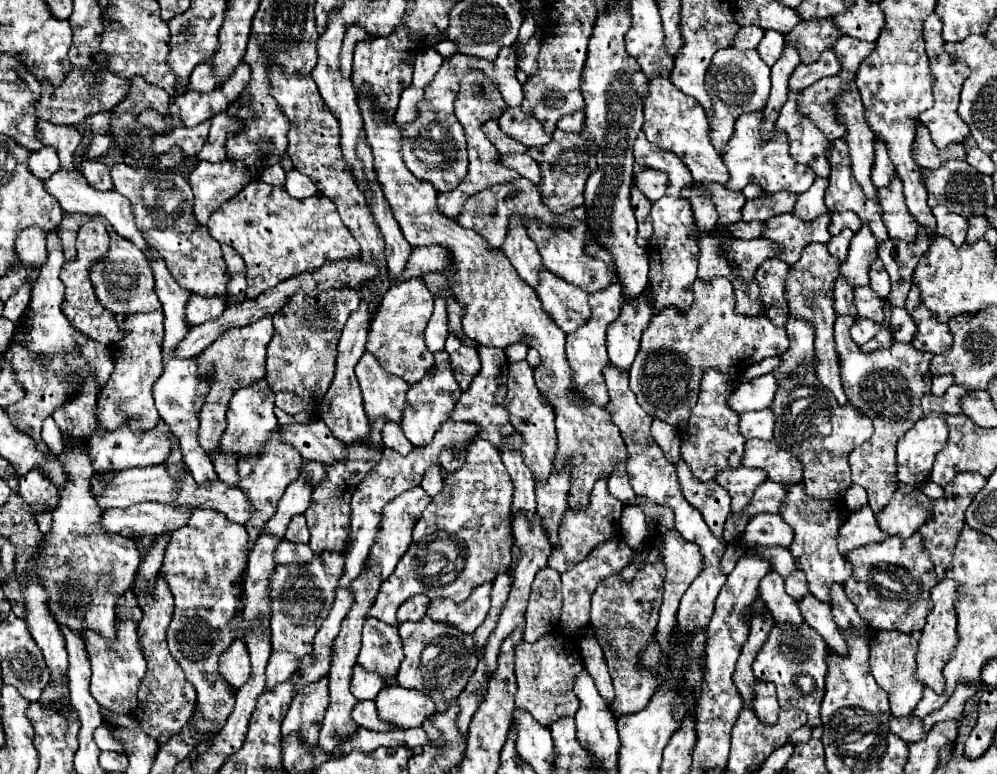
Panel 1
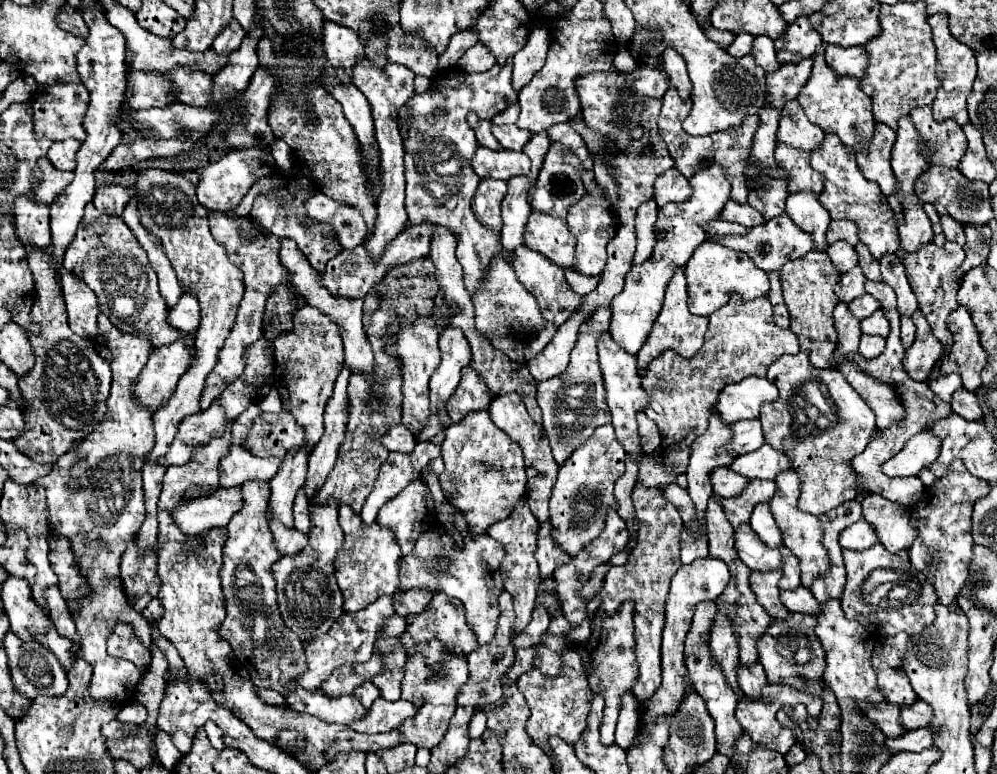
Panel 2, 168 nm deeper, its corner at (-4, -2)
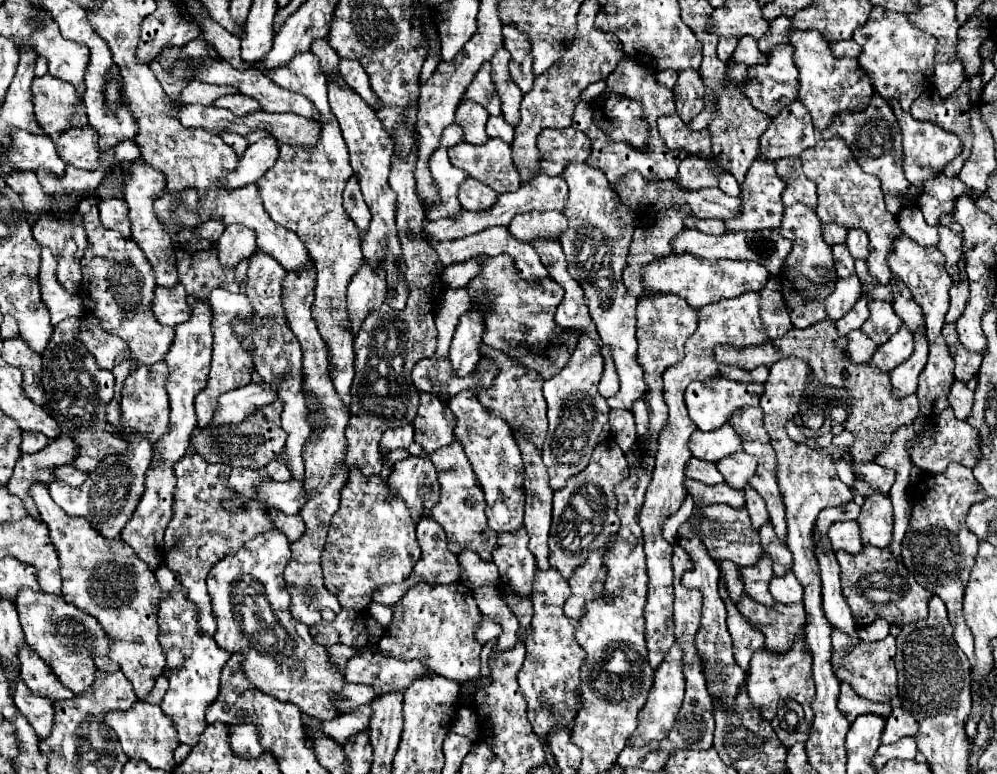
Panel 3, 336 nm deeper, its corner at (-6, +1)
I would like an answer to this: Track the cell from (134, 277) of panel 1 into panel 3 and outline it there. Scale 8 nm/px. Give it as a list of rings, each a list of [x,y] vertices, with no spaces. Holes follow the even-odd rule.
[[[91,205],[89,213],[83,215],[83,225],[87,231],[87,249],[81,257],[83,279],[77,295],[83,299],[87,313],[99,317],[105,331],[127,341],[139,365],[161,361],[173,343],[175,331],[161,325],[151,311],[157,279],[145,253],[133,239],[125,239],[119,231],[105,229],[99,221],[97,205]],[[121,251],[127,251],[127,255],[119,255]]]

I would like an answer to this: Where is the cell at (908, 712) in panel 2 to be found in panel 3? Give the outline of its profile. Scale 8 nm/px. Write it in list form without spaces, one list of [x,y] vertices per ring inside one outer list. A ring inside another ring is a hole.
[[[897,705],[893,709],[893,713],[887,717],[887,723],[885,723],[881,741],[883,743],[895,743],[901,737],[915,735],[917,731],[919,731],[919,723],[915,721],[915,717],[907,709],[903,709],[901,705]]]

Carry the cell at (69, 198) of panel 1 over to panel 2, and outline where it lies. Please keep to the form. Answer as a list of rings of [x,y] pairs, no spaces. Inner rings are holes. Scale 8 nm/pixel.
[[[47,156],[41,158],[41,162],[37,162],[37,164],[41,166],[43,174],[41,174],[41,182],[37,182],[37,186],[33,186],[33,192],[37,194],[37,202],[53,204],[57,194],[61,190],[65,190],[65,186],[73,180],[73,172],[55,170]]]

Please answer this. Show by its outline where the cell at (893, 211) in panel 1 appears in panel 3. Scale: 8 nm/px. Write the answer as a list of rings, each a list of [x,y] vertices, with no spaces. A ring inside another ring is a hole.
[[[893,103],[891,107],[895,111],[895,117],[897,117],[897,121],[901,125],[901,133],[903,133],[903,171],[905,171],[905,177],[921,193],[923,181],[933,179],[939,171],[943,171],[947,161],[955,159],[961,153],[963,145],[955,135],[943,131],[941,127],[935,127],[933,123],[923,123],[923,121],[913,119],[907,111],[903,111],[899,107],[899,103]]]

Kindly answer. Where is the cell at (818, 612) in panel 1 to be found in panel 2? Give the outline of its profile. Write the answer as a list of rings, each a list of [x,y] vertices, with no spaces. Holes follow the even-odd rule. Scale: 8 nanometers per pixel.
[[[799,586],[799,590],[781,590],[781,602],[789,612],[805,612],[805,614],[819,614],[819,602],[813,598],[811,590]]]

